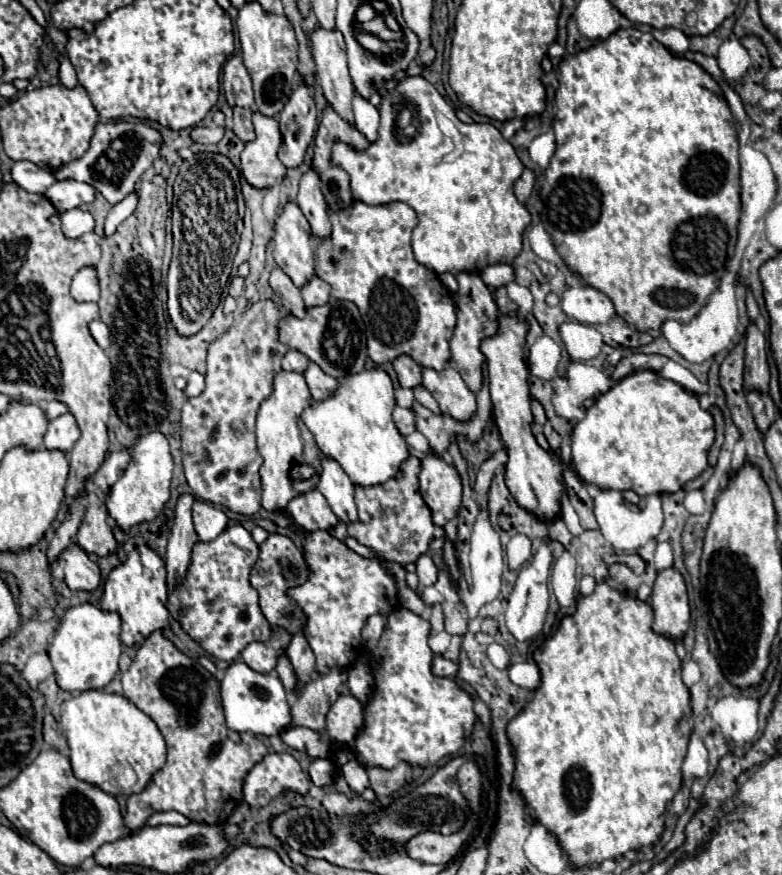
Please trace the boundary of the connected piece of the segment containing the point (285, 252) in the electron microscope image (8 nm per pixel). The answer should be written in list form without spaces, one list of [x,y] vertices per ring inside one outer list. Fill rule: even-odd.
[[[287,202],[275,220],[273,258],[301,288],[315,276],[315,242],[311,226],[297,202]]]

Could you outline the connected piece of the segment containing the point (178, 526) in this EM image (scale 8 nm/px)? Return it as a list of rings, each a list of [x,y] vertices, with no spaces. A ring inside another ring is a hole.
[[[181,494],[175,506],[175,520],[171,526],[171,536],[165,552],[169,588],[173,588],[185,576],[187,564],[191,564],[191,548],[197,542],[195,528],[191,524],[193,502],[195,502],[193,494]]]

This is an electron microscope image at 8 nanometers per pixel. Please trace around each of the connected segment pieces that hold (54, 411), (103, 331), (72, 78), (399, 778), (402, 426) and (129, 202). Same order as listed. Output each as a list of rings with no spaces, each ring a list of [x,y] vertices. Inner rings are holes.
[[[53,400],[53,402],[47,402],[47,406],[45,406],[45,412],[47,412],[47,418],[49,418],[49,420],[53,420],[53,418],[57,418],[57,416],[65,414],[65,412],[67,412],[67,406],[65,406],[63,402],[57,402],[57,400]]]
[[[93,320],[89,324],[89,332],[91,332],[91,336],[95,338],[95,342],[101,348],[107,348],[107,344],[109,344],[109,328],[101,320]]]
[[[61,56],[61,68],[59,68],[59,76],[61,76],[61,84],[65,88],[75,88],[79,82],[77,82],[77,74],[75,74],[75,68],[71,66],[71,62]]]
[[[399,762],[391,770],[365,764],[365,770],[367,770],[369,782],[371,782],[371,788],[375,790],[375,794],[377,796],[389,796],[389,794],[393,794],[395,790],[399,790],[405,784],[409,764],[407,762]]]
[[[397,406],[397,408],[393,410],[393,422],[395,422],[397,430],[399,430],[403,436],[415,432],[415,416],[413,416],[413,412],[407,410],[407,408],[399,408],[399,406]]]
[[[135,192],[127,194],[121,202],[117,202],[117,204],[111,208],[111,212],[109,212],[107,220],[105,220],[105,234],[107,234],[107,236],[113,234],[115,228],[117,228],[117,224],[121,224],[125,218],[129,218],[129,216],[135,212],[135,206],[137,206],[137,194],[135,194]]]

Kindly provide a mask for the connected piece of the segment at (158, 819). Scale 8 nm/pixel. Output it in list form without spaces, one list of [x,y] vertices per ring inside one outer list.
[[[155,812],[155,816],[151,816],[147,820],[147,826],[157,826],[157,824],[175,824],[175,826],[187,826],[191,820],[185,818],[179,812]]]

